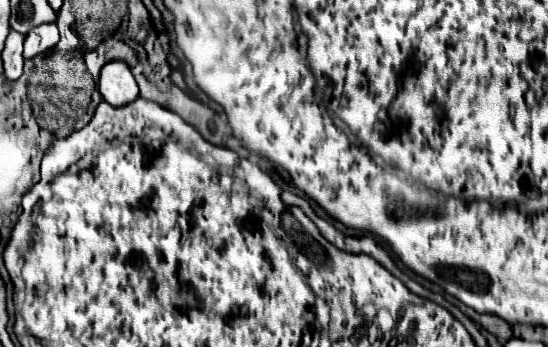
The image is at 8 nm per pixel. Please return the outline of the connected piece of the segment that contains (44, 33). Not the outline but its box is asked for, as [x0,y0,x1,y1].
[24,23,60,59]

